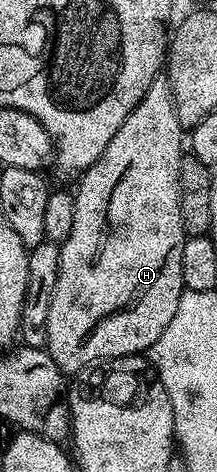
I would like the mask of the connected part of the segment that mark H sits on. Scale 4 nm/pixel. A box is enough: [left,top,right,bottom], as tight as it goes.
[46,74,189,373]

